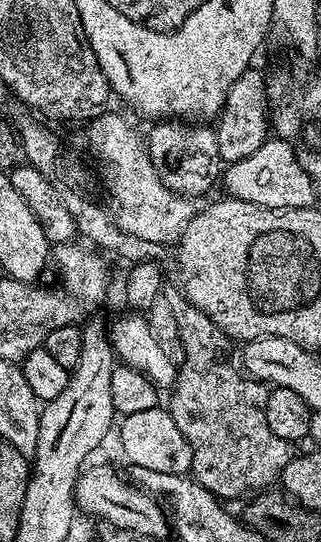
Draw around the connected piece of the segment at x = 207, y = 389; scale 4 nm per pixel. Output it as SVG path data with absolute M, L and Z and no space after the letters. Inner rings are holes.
M167 290L165 292L168 305L172 305L172 318L176 320L176 329L180 332L180 341L184 345L184 361L177 364L176 374L174 376L174 385L169 388L170 404L168 410L172 421L176 421L176 429L180 429L180 433L184 433L184 437L188 441L188 445L192 451L192 461L190 462L189 474L201 487L208 489L213 495L217 495L219 500L227 501L226 499L234 499L241 491L250 491L249 493L257 492L259 489L266 489L271 486L270 483L279 478L284 469L284 465L288 465L288 461L292 457L292 445L288 441L284 441L280 437L276 437L276 433L272 433L272 429L268 429L268 417L264 417L264 405L266 404L267 384L259 383L257 379L251 379L249 375L243 373L237 366L233 367L230 363L225 363L226 359L226 343L228 344L227 336L222 334L222 330L212 322L204 313L200 313L200 309L196 309L196 305L192 305L186 300L186 296L181 290Z

